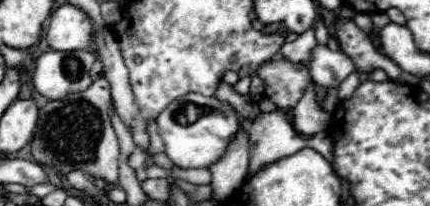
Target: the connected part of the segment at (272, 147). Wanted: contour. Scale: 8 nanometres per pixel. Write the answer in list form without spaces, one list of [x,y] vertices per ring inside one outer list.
[[[276,110],[272,114],[258,114],[254,118],[254,122],[248,128],[250,134],[250,166],[248,166],[248,174],[244,180],[250,180],[250,176],[254,176],[254,172],[258,172],[258,168],[264,168],[266,164],[274,164],[274,160],[282,160],[286,156],[292,156],[294,152],[302,150],[302,148],[310,147],[322,154],[329,162],[332,162],[334,157],[332,154],[333,142],[326,132],[320,132],[310,138],[302,138],[292,124],[286,118],[284,110]]]

